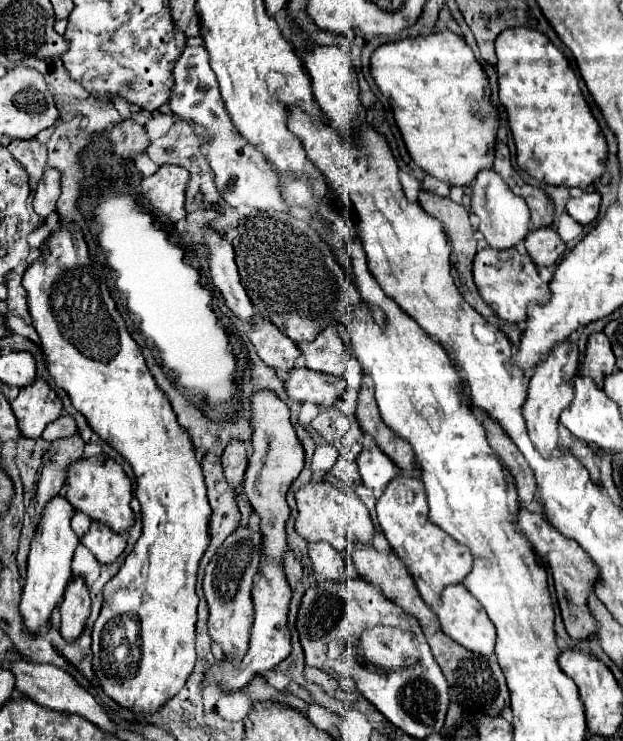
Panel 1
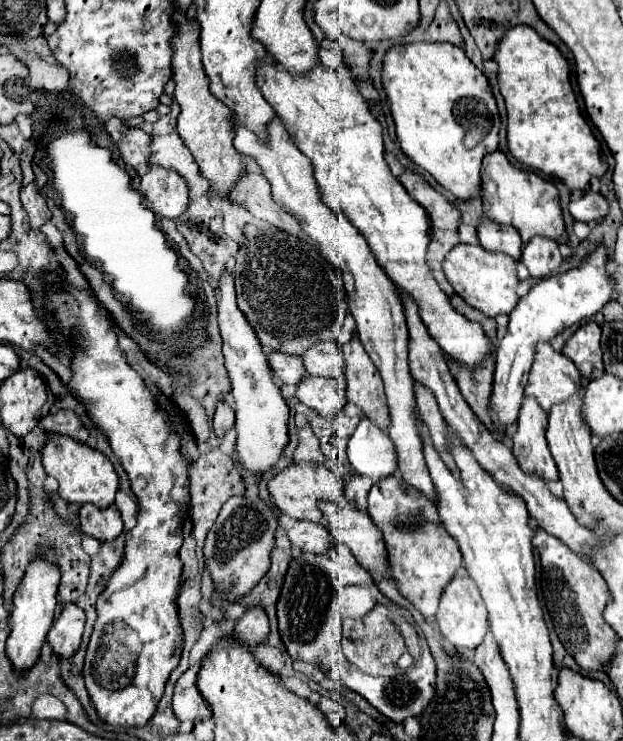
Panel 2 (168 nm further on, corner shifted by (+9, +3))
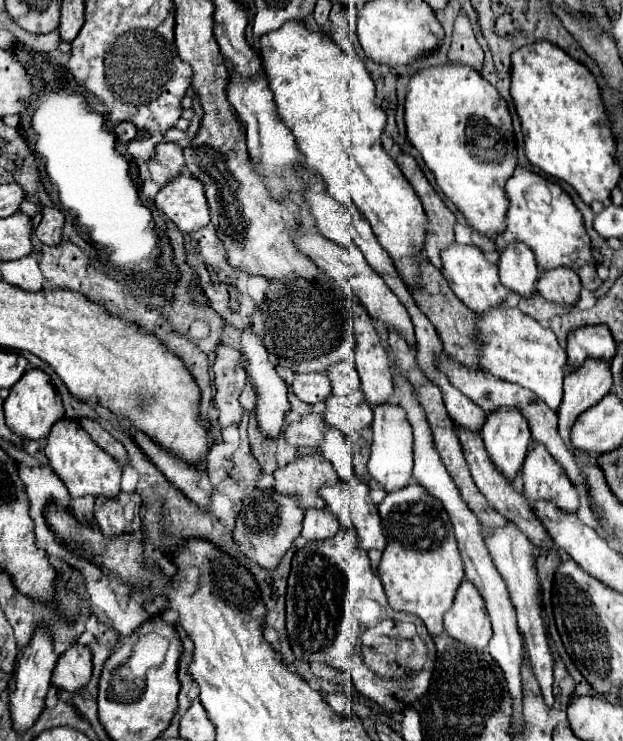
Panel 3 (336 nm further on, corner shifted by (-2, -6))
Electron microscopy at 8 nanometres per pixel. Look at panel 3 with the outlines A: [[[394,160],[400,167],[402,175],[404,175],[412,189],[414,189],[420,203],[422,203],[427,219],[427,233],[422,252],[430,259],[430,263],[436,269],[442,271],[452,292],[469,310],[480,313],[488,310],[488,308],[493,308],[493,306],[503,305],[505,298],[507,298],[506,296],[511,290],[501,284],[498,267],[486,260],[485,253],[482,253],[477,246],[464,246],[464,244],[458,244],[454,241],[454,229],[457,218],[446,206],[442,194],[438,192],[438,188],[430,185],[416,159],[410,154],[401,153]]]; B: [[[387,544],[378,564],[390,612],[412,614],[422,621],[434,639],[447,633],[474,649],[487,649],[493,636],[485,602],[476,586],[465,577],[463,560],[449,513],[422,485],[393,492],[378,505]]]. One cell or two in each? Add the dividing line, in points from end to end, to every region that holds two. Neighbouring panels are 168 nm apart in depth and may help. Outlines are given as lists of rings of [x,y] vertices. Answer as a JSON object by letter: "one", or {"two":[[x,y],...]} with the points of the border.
{"A":{"two":[[454,242],[446,245],[439,252],[441,269]]},"B":{"two":[[465,577],[456,588],[451,606],[442,616],[445,632]]}}

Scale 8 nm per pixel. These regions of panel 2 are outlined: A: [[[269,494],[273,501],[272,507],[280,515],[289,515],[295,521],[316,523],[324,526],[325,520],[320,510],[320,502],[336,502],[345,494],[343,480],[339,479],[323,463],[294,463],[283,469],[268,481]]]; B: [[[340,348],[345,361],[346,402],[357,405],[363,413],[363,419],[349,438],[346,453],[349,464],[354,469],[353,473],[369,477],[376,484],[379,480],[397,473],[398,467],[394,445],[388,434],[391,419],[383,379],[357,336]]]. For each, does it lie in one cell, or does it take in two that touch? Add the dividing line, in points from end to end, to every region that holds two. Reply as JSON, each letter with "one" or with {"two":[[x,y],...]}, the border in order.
{"A":"one","B":{"two":[[363,418],[368,418],[387,432]]}}

